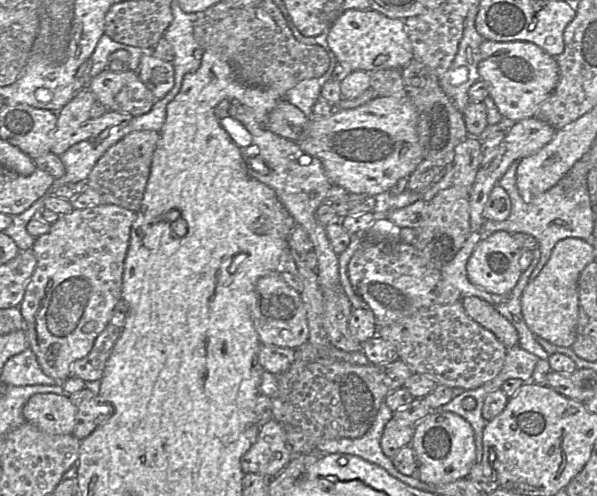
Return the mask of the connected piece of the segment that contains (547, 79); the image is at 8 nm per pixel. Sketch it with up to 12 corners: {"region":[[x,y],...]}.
{"region":[[485,40],[480,78],[505,119],[535,116],[559,81],[530,42]]}

